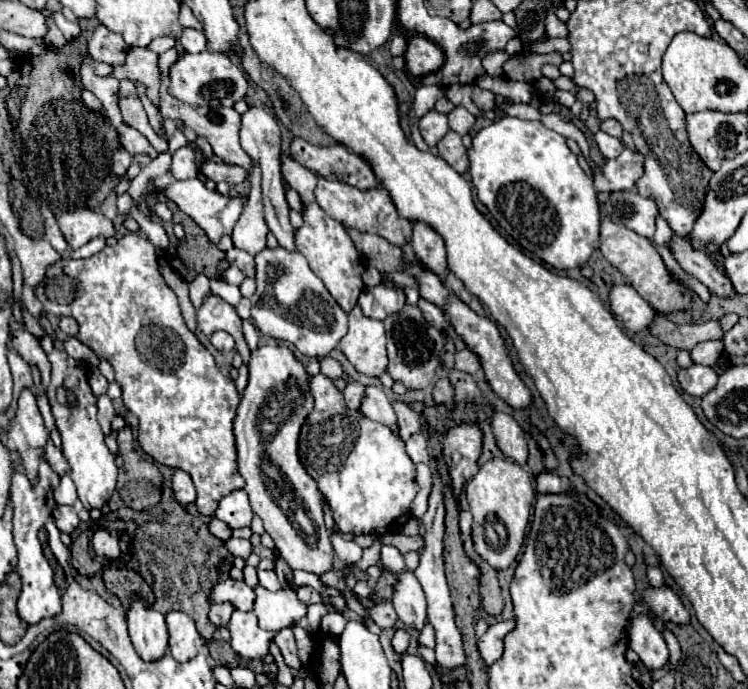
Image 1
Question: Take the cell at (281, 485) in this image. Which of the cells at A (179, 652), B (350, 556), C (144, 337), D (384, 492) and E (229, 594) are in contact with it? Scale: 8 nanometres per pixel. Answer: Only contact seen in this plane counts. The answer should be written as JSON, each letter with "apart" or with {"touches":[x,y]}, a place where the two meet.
{"A":"apart","B":{"touches":[333,548]},"C":{"touches":[235,443]},"D":{"touches":[297,444]},"E":"apart"}

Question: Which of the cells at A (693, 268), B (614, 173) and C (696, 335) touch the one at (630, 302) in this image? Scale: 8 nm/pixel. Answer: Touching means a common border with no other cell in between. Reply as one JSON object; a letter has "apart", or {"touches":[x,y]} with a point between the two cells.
{"A":"apart","B":"apart","C":{"touches":[652,321]}}

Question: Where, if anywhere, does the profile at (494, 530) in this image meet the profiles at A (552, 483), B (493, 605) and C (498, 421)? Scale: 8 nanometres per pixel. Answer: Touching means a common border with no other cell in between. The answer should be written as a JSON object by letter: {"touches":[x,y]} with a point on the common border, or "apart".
{"A":{"touches":[533,485]},"B":{"touches":[481,557]},"C":{"touches":[515,462]}}

